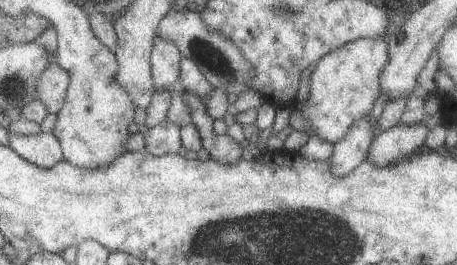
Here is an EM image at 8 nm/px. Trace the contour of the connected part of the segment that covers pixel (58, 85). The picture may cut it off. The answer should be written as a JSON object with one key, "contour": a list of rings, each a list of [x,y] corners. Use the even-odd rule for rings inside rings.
{"contour":[[[54,62],[40,74],[35,86],[35,98],[44,104],[49,113],[56,115],[64,104],[69,82],[68,71]]]}

